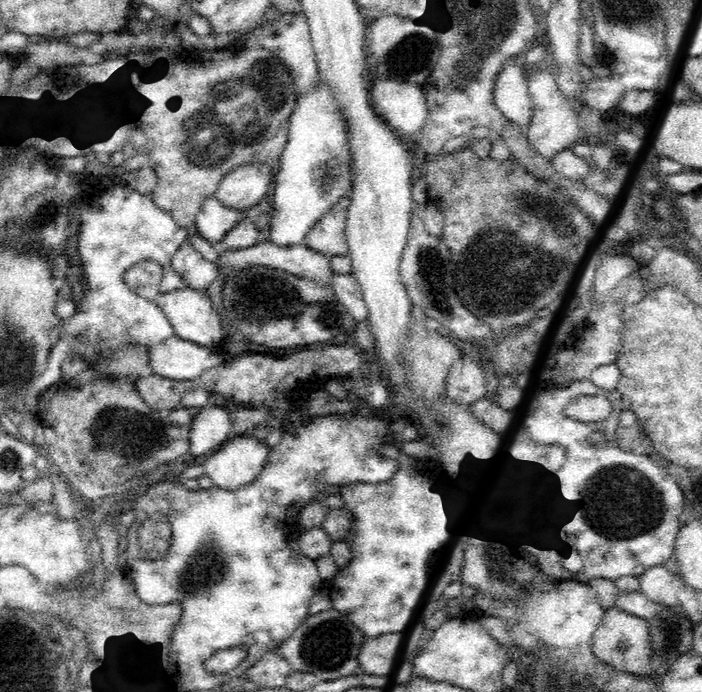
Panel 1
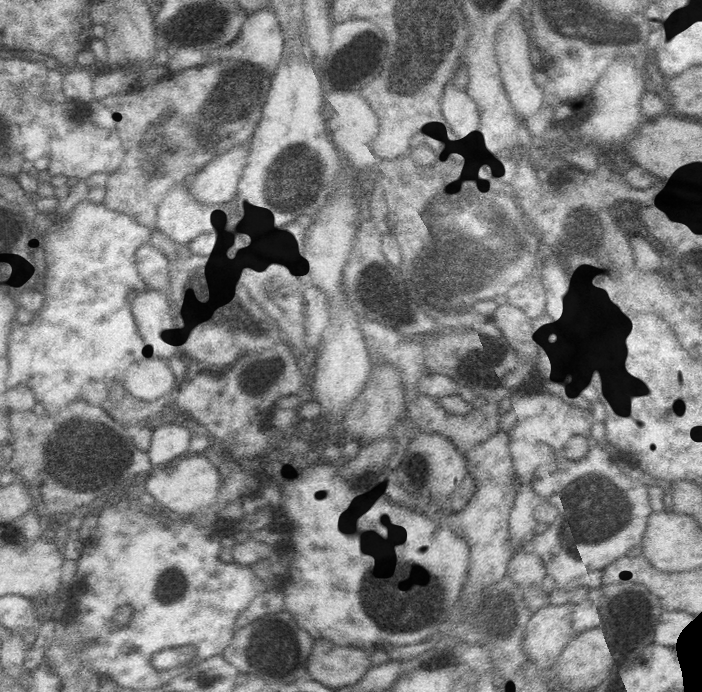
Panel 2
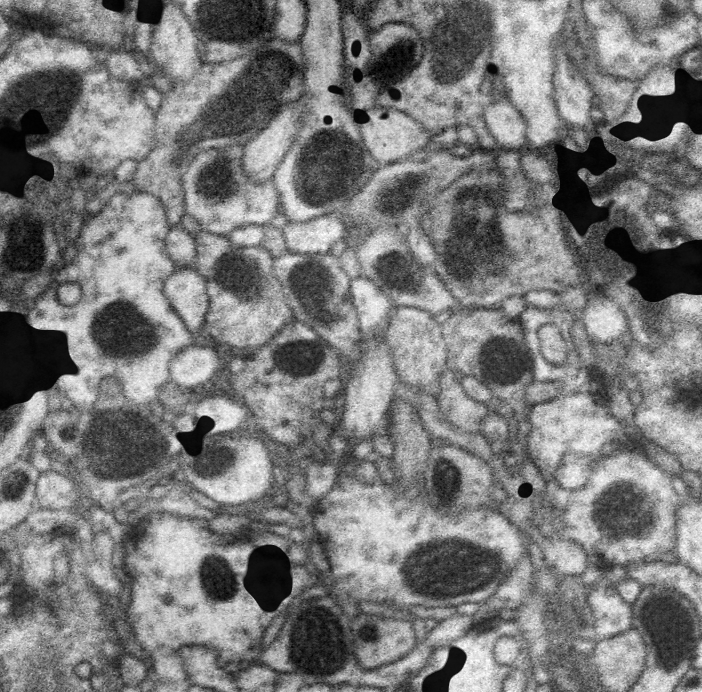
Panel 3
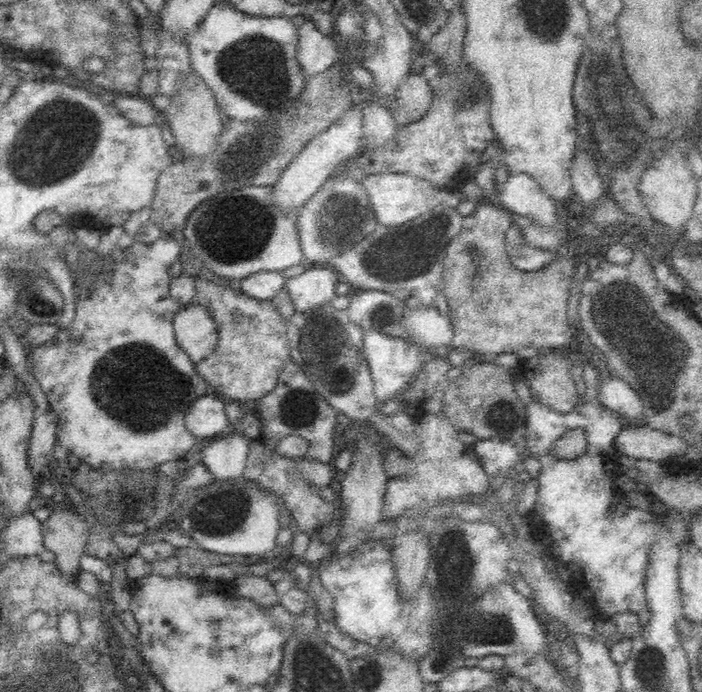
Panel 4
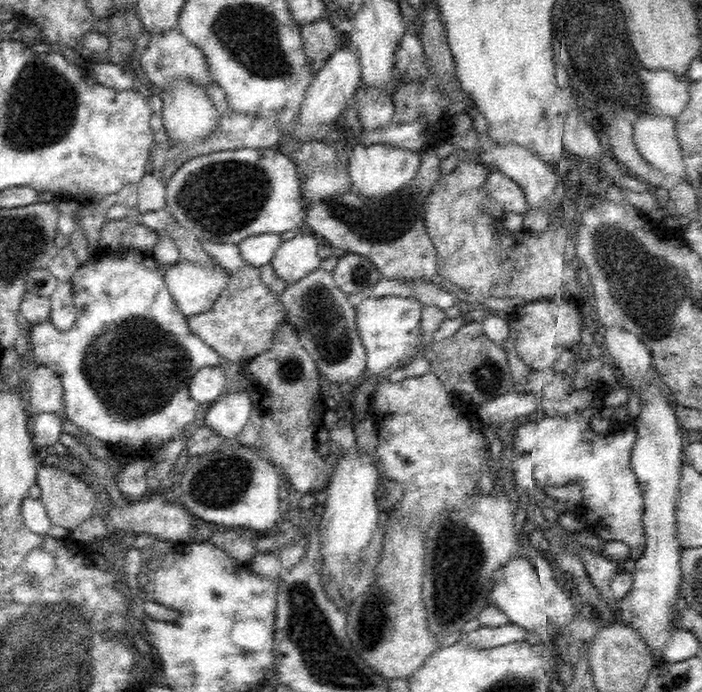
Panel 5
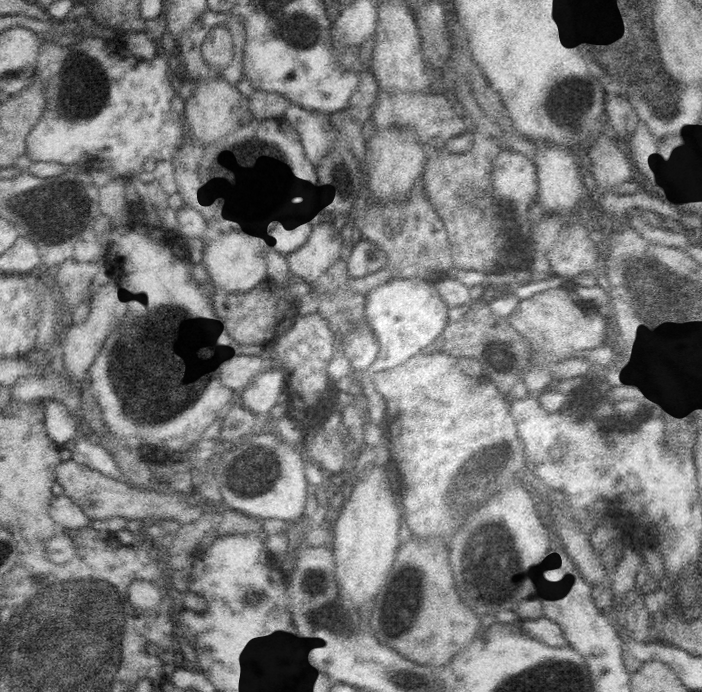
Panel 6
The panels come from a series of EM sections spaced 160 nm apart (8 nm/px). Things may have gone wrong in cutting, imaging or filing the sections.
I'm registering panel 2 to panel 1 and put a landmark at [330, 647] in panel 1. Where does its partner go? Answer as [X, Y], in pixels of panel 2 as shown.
[276, 647]

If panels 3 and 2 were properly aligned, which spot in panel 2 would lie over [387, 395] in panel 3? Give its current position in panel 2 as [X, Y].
[353, 408]

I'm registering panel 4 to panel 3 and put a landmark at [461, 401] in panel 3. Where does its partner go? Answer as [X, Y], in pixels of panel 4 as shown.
[465, 455]

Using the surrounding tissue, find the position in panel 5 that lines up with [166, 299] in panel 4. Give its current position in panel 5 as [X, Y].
[157, 265]

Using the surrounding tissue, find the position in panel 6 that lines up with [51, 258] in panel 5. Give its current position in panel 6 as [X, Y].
[90, 224]

